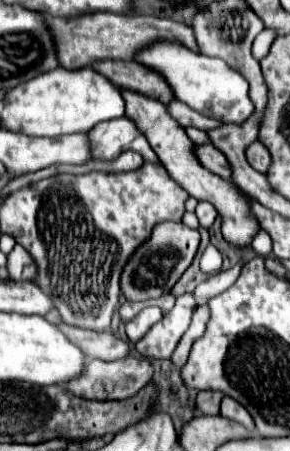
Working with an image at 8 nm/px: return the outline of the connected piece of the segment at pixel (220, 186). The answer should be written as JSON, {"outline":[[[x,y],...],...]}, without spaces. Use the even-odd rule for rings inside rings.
{"outline":[[[121,89],[121,95],[125,99],[125,115],[131,117],[135,123],[139,123],[141,131],[145,133],[151,149],[157,153],[159,161],[165,165],[169,177],[179,183],[191,197],[195,199],[205,199],[209,203],[215,205],[219,217],[221,217],[221,233],[225,237],[225,241],[235,247],[235,249],[249,249],[255,235],[259,233],[259,221],[255,219],[255,213],[251,211],[251,201],[233,185],[233,181],[225,181],[219,175],[207,171],[203,165],[199,165],[199,157],[195,155],[195,143],[191,143],[191,139],[187,139],[185,129],[171,119],[167,107],[163,103],[159,103],[159,99],[155,97],[147,97],[143,93],[137,91],[129,91],[129,89]]]}

